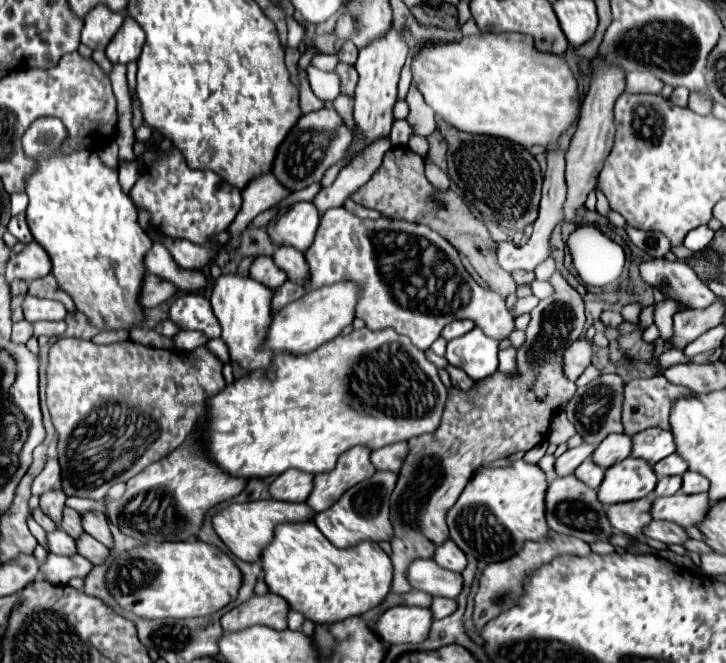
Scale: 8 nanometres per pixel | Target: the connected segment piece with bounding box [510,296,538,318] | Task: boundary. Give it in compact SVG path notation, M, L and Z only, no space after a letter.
M536 296L518 298L518 300L516 300L516 304L514 304L514 308L510 310L510 314L516 318L516 316L520 316L520 314L526 314L526 312L530 312L530 310L532 310L536 304L538 304L538 298L536 298Z

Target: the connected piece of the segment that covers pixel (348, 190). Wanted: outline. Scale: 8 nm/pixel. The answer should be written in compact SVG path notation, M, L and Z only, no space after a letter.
M378 138L374 140L366 150L364 156L358 156L354 162L346 164L334 184L330 188L322 188L320 194L314 198L314 204L320 212L326 212L328 208L342 206L346 198L352 196L354 190L362 188L364 182L372 178L376 168L382 164L384 154L392 148L390 138Z

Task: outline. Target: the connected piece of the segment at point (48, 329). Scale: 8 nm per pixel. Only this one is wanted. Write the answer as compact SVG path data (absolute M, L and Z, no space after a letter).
M34 322L34 336L62 336L64 330L66 330L66 324L64 322Z

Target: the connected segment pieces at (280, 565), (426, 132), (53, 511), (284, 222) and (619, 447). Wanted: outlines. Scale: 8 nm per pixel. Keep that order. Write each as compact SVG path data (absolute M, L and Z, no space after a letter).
M284 522L274 530L274 540L260 556L268 590L282 596L292 610L302 612L314 624L340 622L382 604L392 586L392 562L376 542L360 542L350 548L332 546L314 522Z
M414 86L410 88L410 92L406 96L406 102L408 102L408 108L410 108L410 112L406 116L406 122L412 126L414 134L428 138L436 130L432 108L424 104L422 94Z
M52 490L52 492L44 492L40 496L40 508L58 524L62 518L62 508L64 508L64 500L66 494L62 490Z
M296 202L290 210L284 210L282 216L276 216L268 224L268 234L274 244L294 246L300 252L306 252L314 240L314 234L320 224L320 212L312 202Z
M612 434L600 442L600 446L592 454L592 460L602 468L610 468L616 462L630 456L630 452L632 452L630 442L632 442L632 438L626 434Z

